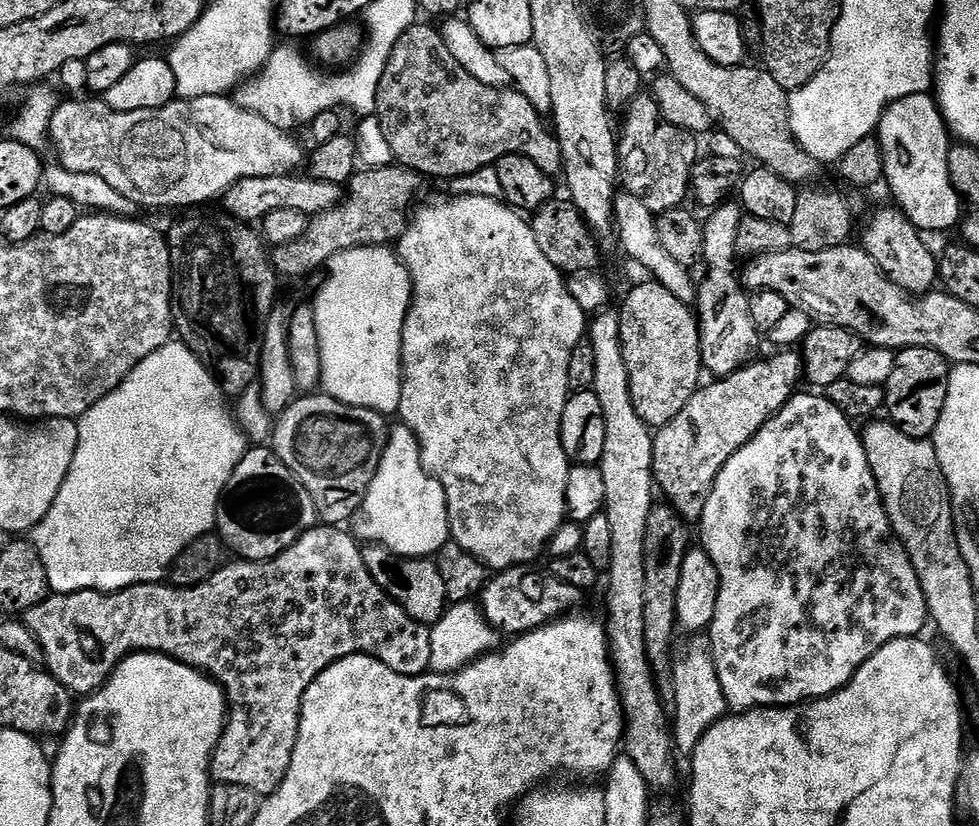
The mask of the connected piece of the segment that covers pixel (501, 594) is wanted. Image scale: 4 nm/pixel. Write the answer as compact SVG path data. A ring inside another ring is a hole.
M521 566L495 573L479 593L479 611L489 627L497 633L523 634L532 632L533 629L541 628L544 624L551 624L563 613L560 611L563 610L569 593L561 585L550 582L549 577L543 571L540 573L531 572L532 570L531 567Z

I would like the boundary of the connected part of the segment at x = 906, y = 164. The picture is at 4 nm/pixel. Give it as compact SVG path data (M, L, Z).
M925 94L891 104L880 115L878 145L883 160L883 183L888 183L896 199L895 207L903 217L924 234L955 229L962 219L962 204L947 180L950 140L935 101Z

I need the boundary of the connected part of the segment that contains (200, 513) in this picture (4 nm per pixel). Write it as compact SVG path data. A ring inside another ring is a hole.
M169 342L160 348L155 348L148 356L141 356L135 368L108 393L104 399L79 417L76 430L76 453L72 455L72 464L68 468L66 478L58 490L48 512L31 529L30 543L36 549L38 558L46 570L48 587L53 593L65 592L117 592L135 584L150 584L165 579L172 563L186 550L186 546L195 540L207 537L216 527L216 500L234 466L240 461L241 449L236 449L242 443L242 432L234 419L233 413L224 409L225 393L220 390L211 392L208 383L213 383L214 377L199 358L182 342Z

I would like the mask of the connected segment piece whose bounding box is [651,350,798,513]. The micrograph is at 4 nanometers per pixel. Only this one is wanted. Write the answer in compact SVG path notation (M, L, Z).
M780 350L769 360L749 362L729 376L713 379L712 384L705 388L697 387L686 406L672 421L664 425L652 436L652 467L651 479L655 487L677 508L677 513L687 508L695 509L701 503L702 497L712 487L720 468L731 456L754 435L769 418L779 410L797 391L796 376L798 380L798 356L792 350Z

